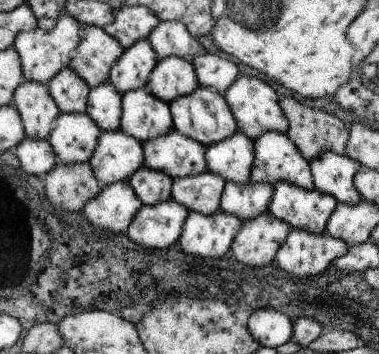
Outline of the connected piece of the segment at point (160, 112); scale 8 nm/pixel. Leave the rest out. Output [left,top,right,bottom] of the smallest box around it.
[120,88,173,144]

